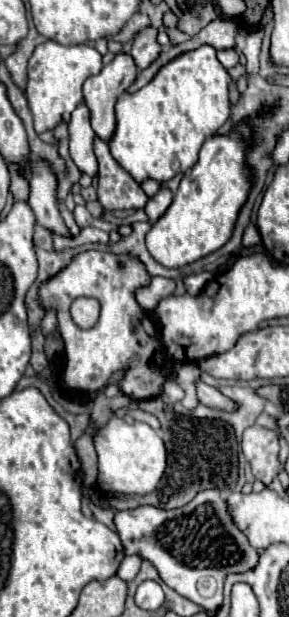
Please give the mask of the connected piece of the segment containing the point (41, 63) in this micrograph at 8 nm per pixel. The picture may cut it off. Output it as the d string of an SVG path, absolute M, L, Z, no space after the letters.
M54 40L40 44L28 60L28 84L26 100L34 118L34 130L38 134L54 130L60 122L70 122L70 114L82 102L82 84L86 78L102 70L102 56L88 44L62 46Z

